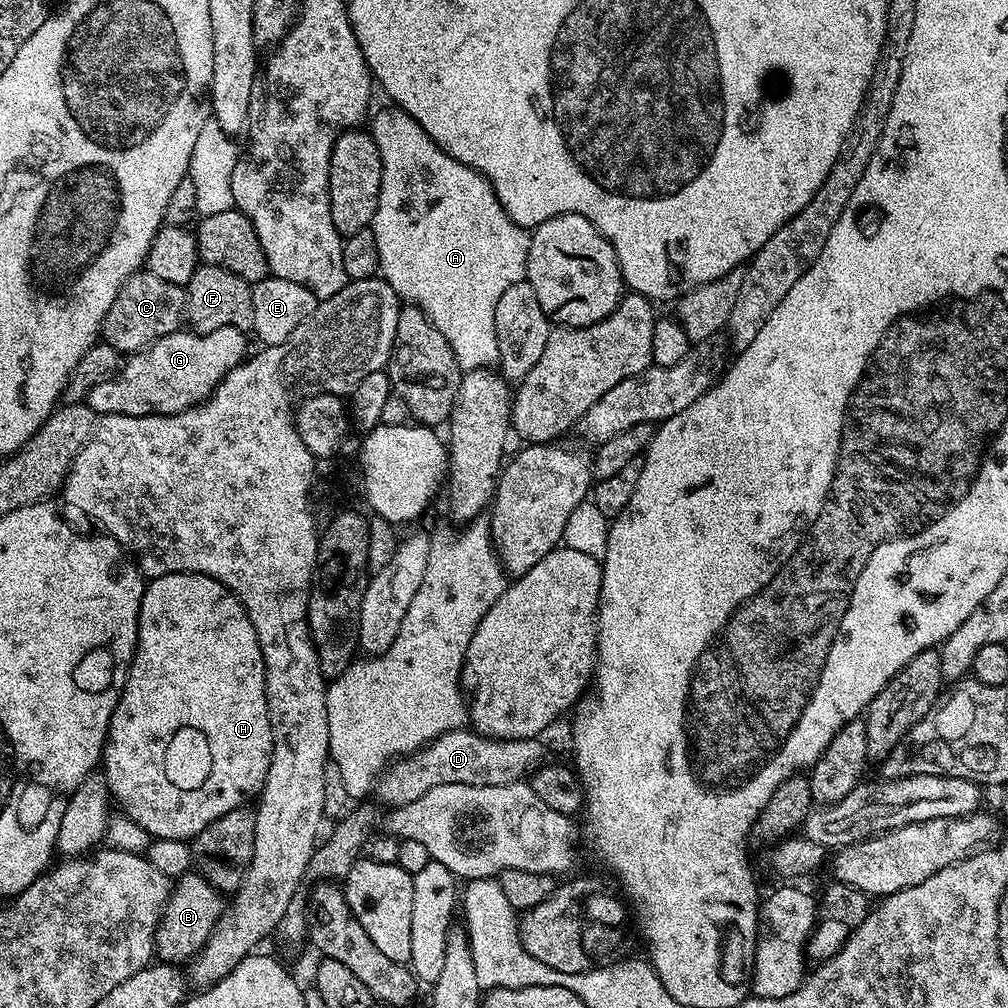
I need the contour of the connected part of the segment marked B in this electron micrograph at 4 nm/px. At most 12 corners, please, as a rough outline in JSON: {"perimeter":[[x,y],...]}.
{"perimeter":[[199,871],[173,883],[155,955],[191,961],[226,911]]}

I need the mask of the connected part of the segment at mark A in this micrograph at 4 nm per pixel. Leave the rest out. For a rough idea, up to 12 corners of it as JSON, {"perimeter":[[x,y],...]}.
{"perimeter":[[410,114],[370,125],[379,275],[464,372],[499,365],[494,309],[525,279],[478,169]]}

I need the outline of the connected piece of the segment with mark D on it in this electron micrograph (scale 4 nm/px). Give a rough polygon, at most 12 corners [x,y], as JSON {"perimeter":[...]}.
{"perimeter":[[455,728],[389,764],[374,796],[397,808],[434,786],[518,784],[539,739]]}

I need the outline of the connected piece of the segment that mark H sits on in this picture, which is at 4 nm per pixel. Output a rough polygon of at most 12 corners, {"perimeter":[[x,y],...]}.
{"perimeter":[[197,572],[145,583],[102,779],[191,841],[264,787],[250,618]]}

